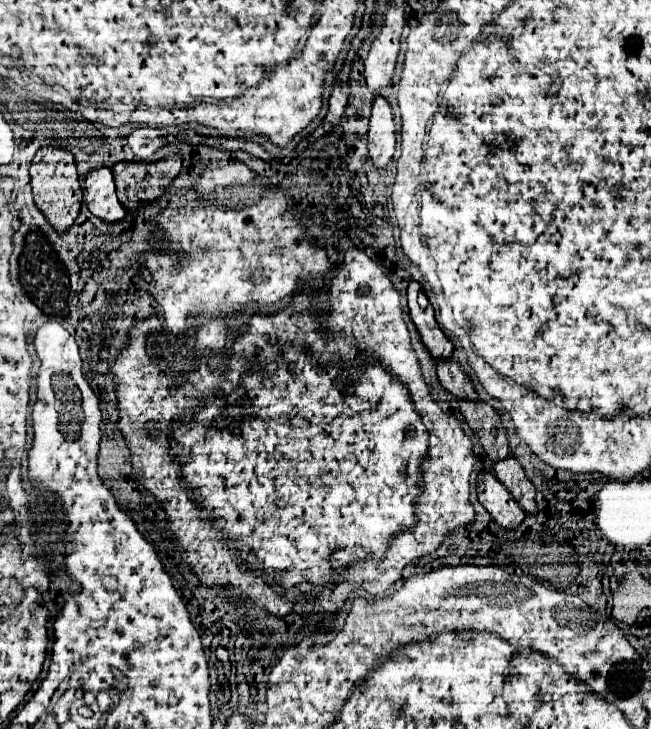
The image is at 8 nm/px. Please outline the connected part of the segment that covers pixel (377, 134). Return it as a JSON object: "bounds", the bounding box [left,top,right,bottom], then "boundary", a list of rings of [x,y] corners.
{"bounds":[369,96,395,168],"boundary":[[[383,96],[373,100],[369,122],[369,154],[377,168],[385,168],[395,150],[395,122],[391,106]]]}

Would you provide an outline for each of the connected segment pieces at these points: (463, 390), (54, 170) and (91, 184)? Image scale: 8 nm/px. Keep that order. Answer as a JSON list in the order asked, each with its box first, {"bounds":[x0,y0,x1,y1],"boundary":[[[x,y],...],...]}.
[{"bounds":[437,358,479,400],"boundary":[[[445,358],[437,362],[437,376],[441,380],[441,386],[455,394],[459,400],[479,400],[477,392],[469,380],[469,376],[463,372],[461,364],[453,358]]]},{"bounds":[31,146,83,230],"boundary":[[[53,146],[39,148],[31,166],[31,186],[35,204],[45,214],[45,218],[55,226],[55,230],[67,230],[67,226],[71,226],[71,222],[77,218],[83,200],[83,188],[75,168],[73,154],[65,148]]]},{"bounds":[83,168,125,222],"boundary":[[[111,168],[91,170],[83,178],[83,186],[85,186],[85,204],[91,210],[91,214],[107,222],[117,222],[125,216],[125,208],[115,194]]]}]

